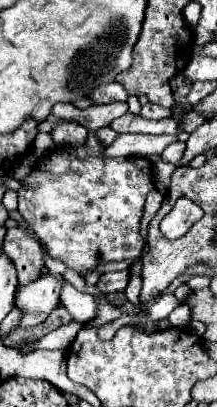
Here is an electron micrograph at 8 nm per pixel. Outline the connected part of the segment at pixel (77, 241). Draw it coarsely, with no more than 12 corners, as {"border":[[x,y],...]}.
{"border":[[51,151],[19,213],[81,275],[141,257],[153,167]]}

